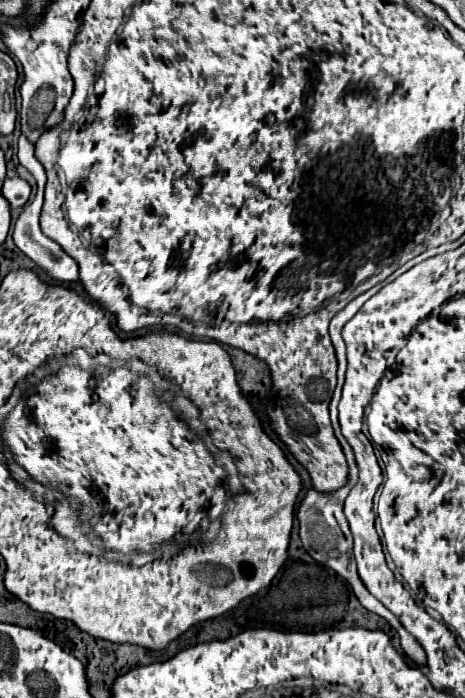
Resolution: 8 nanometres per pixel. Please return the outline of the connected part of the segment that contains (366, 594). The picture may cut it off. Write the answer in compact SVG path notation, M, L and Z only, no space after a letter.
M338 435L338 439L340 439L340 443L342 443L344 457L346 457L346 461L348 461L348 481L346 481L346 485L344 485L342 489L336 489L336 493L316 493L312 487L304 493L304 497L302 497L300 505L298 505L298 511L296 511L296 519L298 519L298 523L300 523L298 535L300 535L300 539L302 539L302 547L304 547L304 551L306 551L312 559L316 559L320 565L330 567L330 569L334 569L340 577L344 577L344 579L350 583L350 587L352 587L354 595L358 597L358 601L360 601L368 611L372 611L372 613L388 619L388 623L390 623L390 625L398 631L398 635L400 635L400 645L402 645L404 653L406 653L416 665L422 667L422 665L426 663L426 655L424 655L424 649L420 647L420 643L418 643L410 633L406 633L406 629L398 623L398 619L364 587L364 583L360 581L360 577L358 577L358 573L356 573L356 561L354 561L354 557L352 557L352 533L350 533L348 521L346 521L346 517L344 517L344 513L342 513L342 505L344 505L344 499L346 499L348 491L350 491L350 489L356 485L356 481L358 481L358 469L356 469L356 463L354 463L352 449L346 447L346 443L342 441L342 435Z

